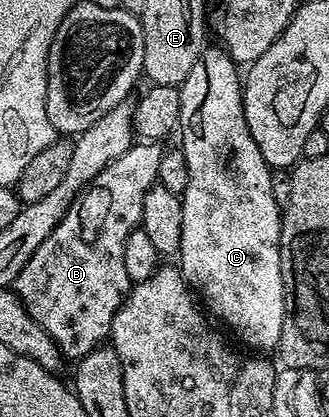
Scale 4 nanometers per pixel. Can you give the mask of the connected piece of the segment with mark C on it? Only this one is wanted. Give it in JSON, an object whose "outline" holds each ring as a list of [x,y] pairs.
{"outline":[[[205,47],[198,62],[194,62],[194,70],[190,70],[184,83],[179,85],[182,110],[178,144],[186,154],[190,182],[186,182],[186,190],[180,197],[182,242],[178,267],[188,287],[198,293],[201,301],[208,300],[207,311],[222,323],[229,324],[240,335],[241,342],[252,347],[249,349],[275,349],[284,321],[284,283],[280,265],[282,205],[274,202],[273,169],[262,158],[262,150],[258,150],[258,142],[254,142],[250,126],[246,126],[241,69],[223,47],[215,47]]]}

